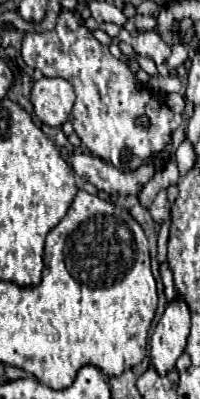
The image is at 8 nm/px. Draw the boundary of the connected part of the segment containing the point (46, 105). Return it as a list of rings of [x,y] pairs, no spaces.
[[[42,77],[32,87],[34,113],[50,127],[62,127],[68,121],[74,99],[74,89],[66,79]]]

